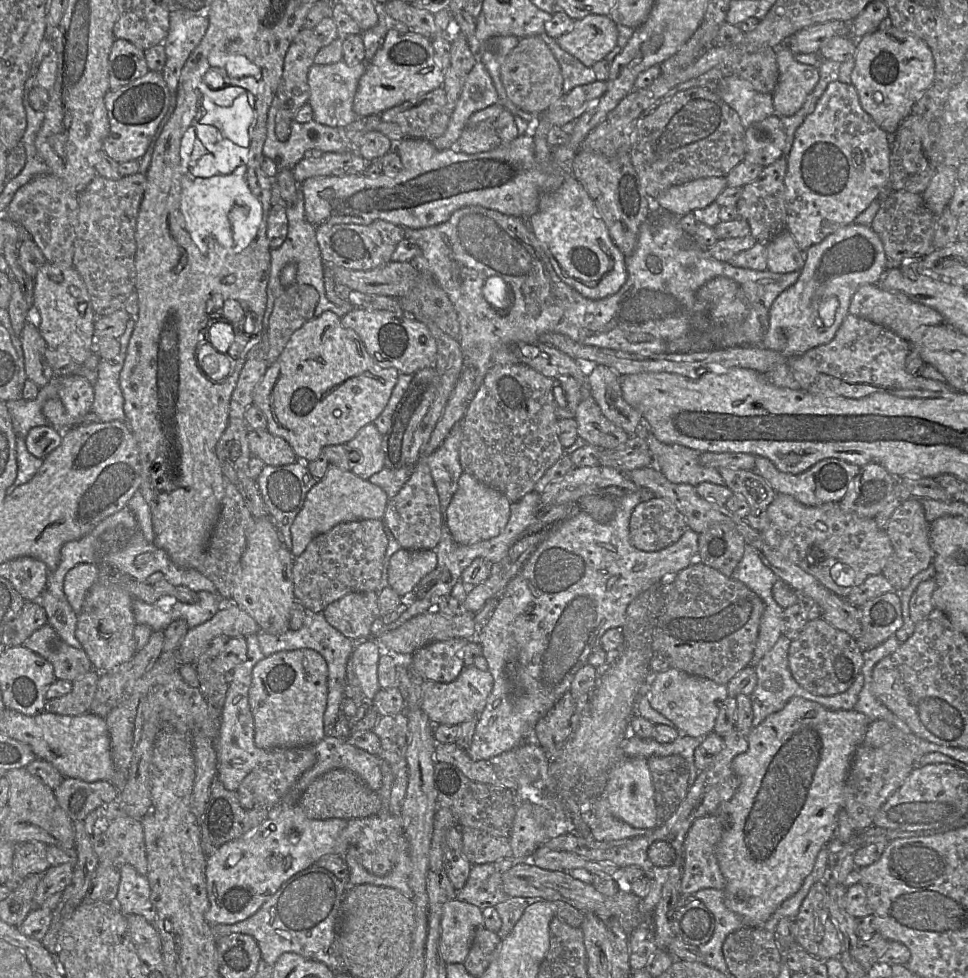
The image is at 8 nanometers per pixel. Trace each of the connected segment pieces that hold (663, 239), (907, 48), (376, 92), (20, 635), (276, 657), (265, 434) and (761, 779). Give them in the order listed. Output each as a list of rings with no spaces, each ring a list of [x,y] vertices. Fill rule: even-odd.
[[[466,206],[454,211],[449,219],[443,223],[440,223],[435,226],[429,226],[425,228],[404,228],[405,230],[405,238],[409,241],[417,244],[420,248],[420,254],[414,257],[411,262],[418,268],[419,271],[427,271],[430,273],[439,286],[446,292],[449,299],[451,300],[455,311],[457,312],[459,323],[460,323],[460,346],[463,357],[463,368],[474,368],[476,371],[475,377],[475,393],[482,383],[487,372],[495,365],[511,365],[515,363],[519,363],[519,359],[512,352],[512,346],[517,343],[539,343],[538,338],[541,334],[545,332],[557,332],[564,335],[567,335],[571,339],[590,346],[596,346],[599,348],[607,348],[613,349],[616,351],[623,351],[626,353],[649,356],[649,355],[660,355],[660,354],[681,354],[681,353],[689,353],[694,351],[702,351],[696,350],[696,340],[697,338],[706,332],[709,326],[709,318],[707,313],[705,313],[704,307],[700,305],[696,300],[696,292],[697,290],[706,284],[711,279],[716,277],[727,277],[734,280],[740,287],[743,298],[746,305],[746,313],[744,322],[749,322],[751,315],[759,314],[759,320],[762,325],[762,338],[764,333],[766,332],[769,325],[769,309],[774,302],[774,300],[781,294],[784,290],[792,286],[797,279],[799,278],[800,271],[790,272],[790,273],[775,273],[766,269],[763,271],[752,270],[748,268],[740,268],[731,265],[728,262],[719,261],[711,257],[706,249],[701,248],[700,246],[696,246],[692,237],[688,236],[686,232],[682,229],[679,224],[678,218],[681,216],[676,216],[674,214],[671,215],[668,223],[660,226],[654,226],[650,224],[647,220],[641,225],[637,244],[633,253],[626,257],[626,270],[627,270],[627,280],[623,284],[623,286],[615,293],[606,298],[593,300],[582,296],[578,291],[576,291],[571,286],[564,283],[559,276],[556,274],[554,268],[552,267],[548,256],[545,251],[542,249],[540,242],[536,238],[534,232],[531,230],[529,223],[527,223],[524,219],[509,216],[502,214],[496,210],[484,208],[482,206]],[[497,276],[502,278],[512,289],[514,294],[514,303],[513,306],[508,310],[500,310],[500,308],[492,307],[489,304],[487,299],[484,297],[483,287],[486,280],[489,277]]]
[[[895,27],[877,30],[858,41],[854,56],[855,66],[851,73],[851,84],[855,87],[861,107],[874,122],[888,134],[893,134],[902,120],[907,117],[916,101],[929,89],[935,78],[935,62],[930,47],[922,39]]]
[[[392,21],[381,47],[358,82],[353,100],[353,110],[359,117],[380,115],[403,102],[410,101],[442,87],[444,71],[430,39],[413,32],[399,21]]]
[[[25,601],[19,614],[8,622],[2,633],[2,645],[21,646],[39,628],[48,623],[47,615],[36,601]]]
[[[313,649],[279,651],[254,667],[249,704],[254,720],[255,745],[264,750],[314,746],[325,737],[323,716],[327,705],[328,667]]]
[[[250,429],[248,441],[251,454],[261,459],[265,465],[284,466],[298,460],[290,444],[283,438],[271,434],[267,429]]]
[[[793,697],[783,709],[770,714],[747,733],[748,749],[736,756],[731,763],[731,769],[738,778],[739,785],[733,796],[722,803],[716,811],[722,824],[722,834],[716,847],[716,857],[726,881],[724,888],[725,904],[728,909],[741,916],[746,924],[763,926],[778,907],[801,888],[805,878],[813,870],[817,855],[835,837],[838,813],[843,808],[843,790],[850,764],[856,749],[863,742],[870,722],[864,714],[853,709],[830,710],[819,703],[801,697]]]

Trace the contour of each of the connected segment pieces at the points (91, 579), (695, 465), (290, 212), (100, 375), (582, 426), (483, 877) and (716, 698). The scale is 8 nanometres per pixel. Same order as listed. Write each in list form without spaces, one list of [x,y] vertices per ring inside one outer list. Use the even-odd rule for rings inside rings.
[[[80,563],[65,575],[64,592],[76,614],[81,611],[87,592],[99,581],[103,572],[100,565]]]
[[[643,418],[639,425],[638,436],[643,436],[649,445],[653,463],[665,478],[674,484],[688,484],[696,487],[702,482],[709,482],[717,485],[724,485],[725,482],[715,468],[704,467],[699,462],[699,452],[679,444],[665,444],[660,442],[648,429],[643,422]]]
[[[301,187],[298,188],[298,197],[296,203],[287,205],[286,214],[288,218],[288,234],[283,244],[271,249],[270,262],[270,278],[267,287],[267,306],[263,318],[263,325],[265,328],[269,327],[269,319],[272,314],[275,301],[283,293],[285,287],[280,282],[280,274],[282,269],[289,263],[297,265],[297,275],[295,282],[297,284],[308,284],[313,286],[319,293],[320,299],[315,309],[315,317],[320,316],[325,311],[332,311],[340,318],[346,313],[337,305],[332,303],[326,295],[324,282],[324,260],[322,258],[321,250],[316,241],[316,226],[308,222],[305,215],[304,195]]]
[[[130,337],[126,342],[123,364],[120,364],[120,361],[112,363],[100,359],[97,367],[97,379],[94,383],[94,400],[91,412],[95,413],[101,422],[125,421],[126,419],[119,376],[124,365],[129,340]]]
[[[592,397],[581,400],[575,419],[578,436],[600,449],[616,448],[629,439],[629,435],[623,429],[606,419]]]
[[[494,863],[474,864],[466,884],[456,890],[456,898],[480,909],[495,907],[505,901],[502,874],[495,873]]]
[[[668,667],[654,675],[649,702],[652,708],[675,724],[680,734],[705,737],[713,732],[719,710],[727,697],[728,691],[725,685]]]

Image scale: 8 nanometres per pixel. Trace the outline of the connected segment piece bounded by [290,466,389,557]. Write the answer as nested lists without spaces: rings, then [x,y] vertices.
[[[329,467],[324,477],[307,493],[303,507],[291,525],[292,555],[300,556],[315,537],[340,523],[382,520],[388,501],[386,493],[379,486],[359,478],[351,471]]]

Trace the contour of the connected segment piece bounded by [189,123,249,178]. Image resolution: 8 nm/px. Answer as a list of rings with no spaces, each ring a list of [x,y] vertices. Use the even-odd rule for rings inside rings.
[[[200,123],[193,126],[204,146],[209,150],[195,165],[189,165],[189,172],[194,177],[209,178],[216,175],[228,175],[247,164],[249,148],[241,147],[228,139],[222,138],[218,130]]]

